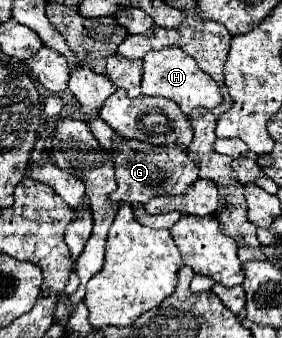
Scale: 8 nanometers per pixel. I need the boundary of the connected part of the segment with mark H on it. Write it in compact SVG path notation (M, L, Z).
M166 46L154 52L148 52L144 58L144 72L142 72L142 94L148 96L162 96L170 98L180 104L182 112L186 116L192 114L192 110L214 110L222 104L222 94L216 82L198 68L198 64L178 46Z

